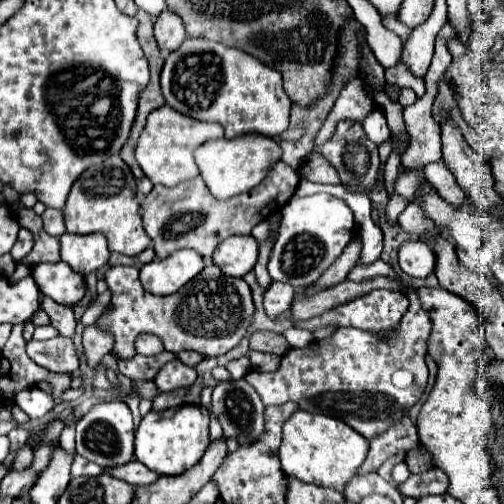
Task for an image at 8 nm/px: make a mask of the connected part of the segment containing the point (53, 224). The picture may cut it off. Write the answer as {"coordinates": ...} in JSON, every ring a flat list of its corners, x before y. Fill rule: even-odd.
{"coordinates":[[46,209,42,213,42,223,44,223,44,231,50,233,50,235,54,235,54,237,60,237,62,233,66,233,64,219,62,219,62,211]]}

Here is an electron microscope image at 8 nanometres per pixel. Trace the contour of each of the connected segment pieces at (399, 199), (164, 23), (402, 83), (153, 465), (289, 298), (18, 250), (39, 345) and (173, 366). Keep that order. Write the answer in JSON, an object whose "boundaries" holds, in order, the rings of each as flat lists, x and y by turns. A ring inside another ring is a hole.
{"boundaries":[[[391,196,385,210,387,222,389,224,396,224,400,213,404,211,406,206,407,201,402,196]],[[162,11,162,15,158,15,154,23,154,37,162,51,166,53,176,51,178,45,182,45,182,41,186,39,182,19,170,11]],[[402,59,394,67,388,67,386,69,386,83,398,85,398,87,410,87,410,89,414,89,414,93,418,97,422,97,424,91,426,91,424,79,422,77,416,77]],[[180,405,166,411,150,411,136,429,136,459,158,475,180,475,200,461,210,445,208,411,200,405]],[[272,283,264,293,264,311,266,315,276,321,284,311,290,309,294,301,294,289,286,283]],[[20,229,20,233,18,233,18,239,16,239,16,245,12,247,12,251,10,251,10,255,14,257,14,261,20,261,30,249,32,249,32,245,34,245,34,235,32,235,32,231,28,231,28,229]],[[62,335,48,341,30,341,28,355,40,367,46,367,48,371,56,373,72,373,80,365,74,341]],[[178,359,166,363,154,377,154,383,160,391,174,391,180,387,188,387,194,381,196,381,196,369,184,365]]]}

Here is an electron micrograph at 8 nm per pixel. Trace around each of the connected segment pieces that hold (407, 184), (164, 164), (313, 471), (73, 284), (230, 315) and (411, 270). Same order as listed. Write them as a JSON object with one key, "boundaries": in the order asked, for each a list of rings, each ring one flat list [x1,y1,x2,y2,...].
{"boundaries":[[[400,169,400,177,396,181,396,187,394,187,394,193,400,193,404,195,408,201,412,201,412,197,416,195,418,191,418,185,426,181,424,175,422,175,422,169,420,171,412,171,412,173,406,173]],[[162,105,148,115,146,129,142,131,136,147,136,161,152,185,176,187,178,183,194,179,198,175,198,167,192,157,194,149,210,139,220,139,222,135,224,129,218,123,204,123,174,111,170,105]],[[298,409,284,423,280,461,282,461,282,471,288,477,344,493,346,483,358,475,358,469,362,467,368,455,368,449,370,449,368,439,356,433,344,421,338,421,336,417,330,415,320,415,320,413,314,415]],[[64,261,54,265,36,265,32,277,40,291,58,303,74,307,86,293,84,277,74,273]],[[208,263,194,279,190,279,182,289,168,297,158,297,144,291,138,279,138,267,110,267,104,279,108,281,108,289,112,291,112,311,102,313,96,325,108,329,116,337,112,353,118,359,132,359,136,355,134,339,140,333,158,335,166,351,172,353,194,349,204,353,206,357,224,355,240,343,252,323,254,303,250,287,244,279,226,277,212,263]],[[406,241,400,247,398,259,400,259,402,271,408,273,410,277,424,279,430,273,434,273,434,267,436,267,434,249,422,241]]]}

